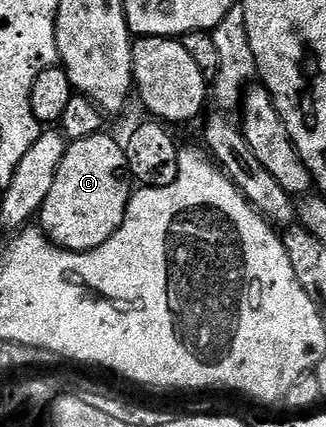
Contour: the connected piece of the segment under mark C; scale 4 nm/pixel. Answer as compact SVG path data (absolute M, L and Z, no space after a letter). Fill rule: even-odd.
M89 134L74 139L70 143L73 145L61 152L55 165L39 217L44 235L58 248L71 252L88 249L96 245L110 227L109 215L117 200L117 171L122 171L123 161L117 151L116 139L112 135L101 135Z

